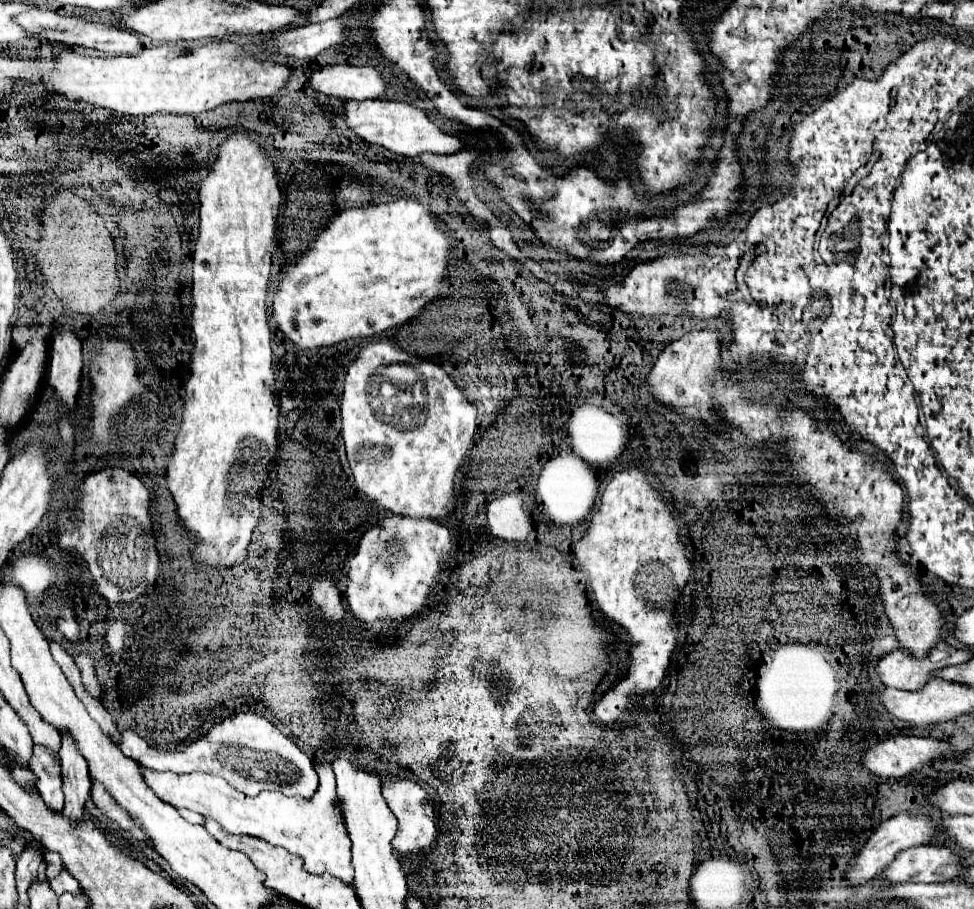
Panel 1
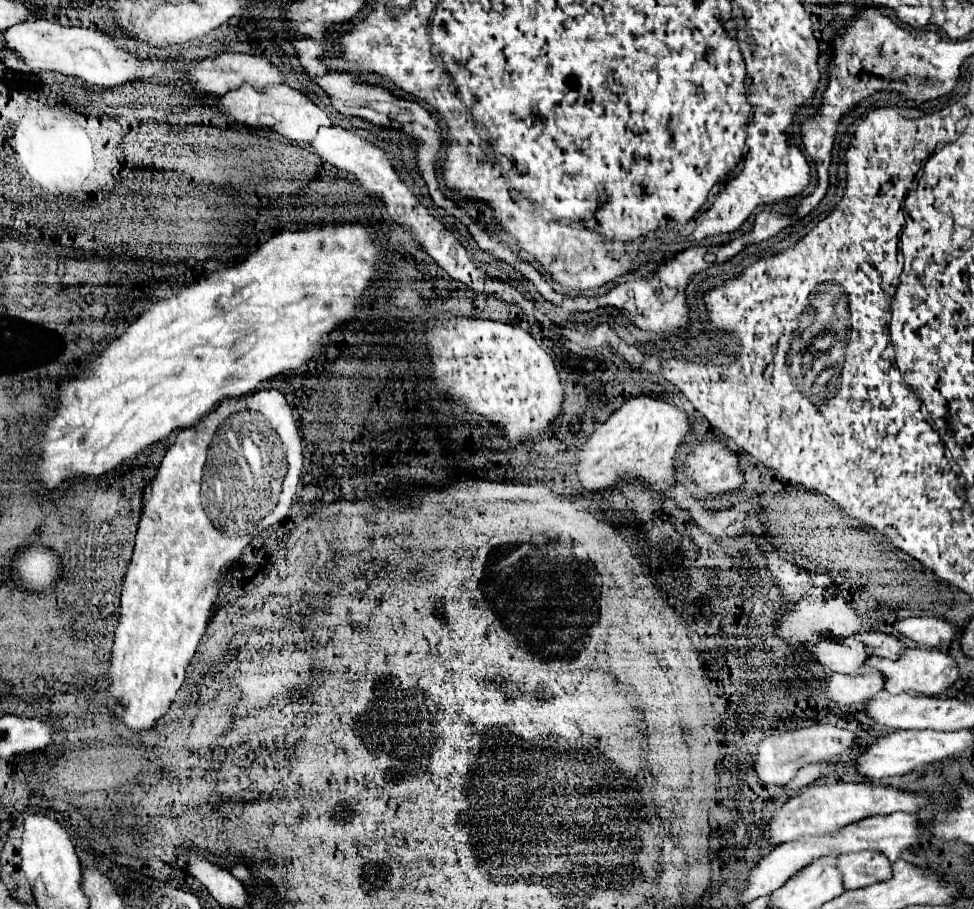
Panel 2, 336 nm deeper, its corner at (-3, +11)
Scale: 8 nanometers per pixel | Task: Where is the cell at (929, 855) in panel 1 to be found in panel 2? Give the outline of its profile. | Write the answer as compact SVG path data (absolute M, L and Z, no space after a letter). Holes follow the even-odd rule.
M852 852L838 858L838 870L846 890L870 886L890 878L890 862L878 852Z

